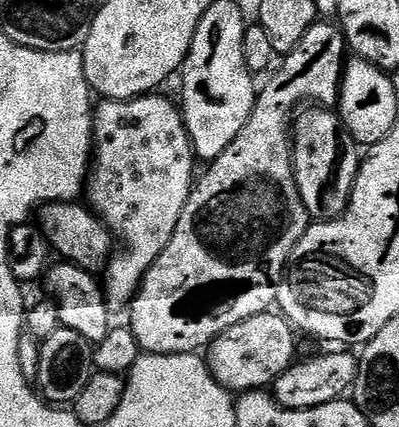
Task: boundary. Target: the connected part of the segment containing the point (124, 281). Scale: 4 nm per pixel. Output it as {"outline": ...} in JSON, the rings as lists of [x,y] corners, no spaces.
{"outline":[[[162,93],[140,95],[137,99],[107,99],[98,102],[93,117],[93,150],[91,152],[91,170],[87,176],[87,203],[118,240],[125,242],[125,248],[118,250],[110,258],[103,272],[103,290],[105,302],[110,312],[124,312],[132,304],[145,274],[155,265],[155,261],[167,249],[167,241],[183,217],[189,195],[195,186],[193,175],[193,142],[187,133],[185,117],[181,108]]]}

